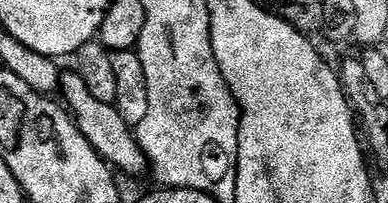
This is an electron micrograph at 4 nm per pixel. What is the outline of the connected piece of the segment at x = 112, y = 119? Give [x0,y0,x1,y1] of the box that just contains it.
[60,70,148,175]

